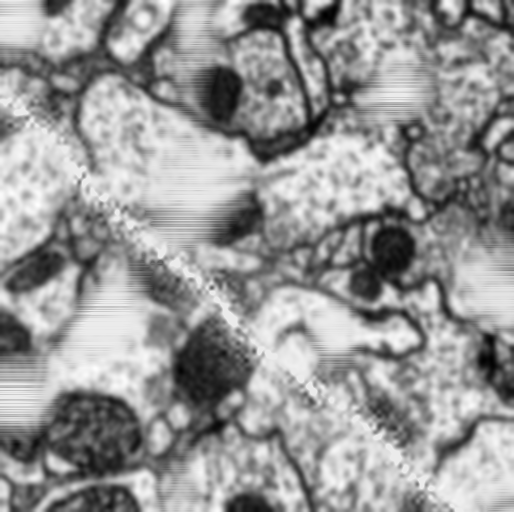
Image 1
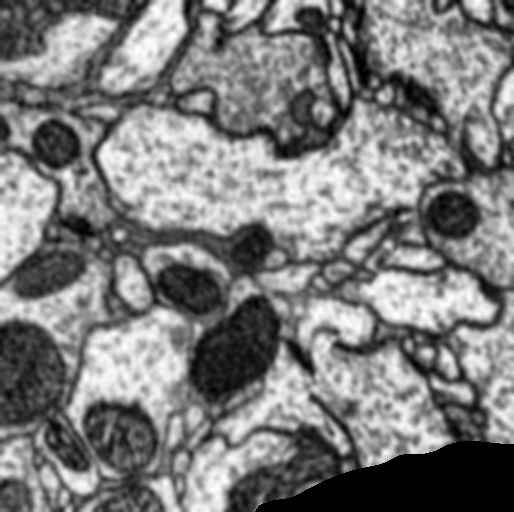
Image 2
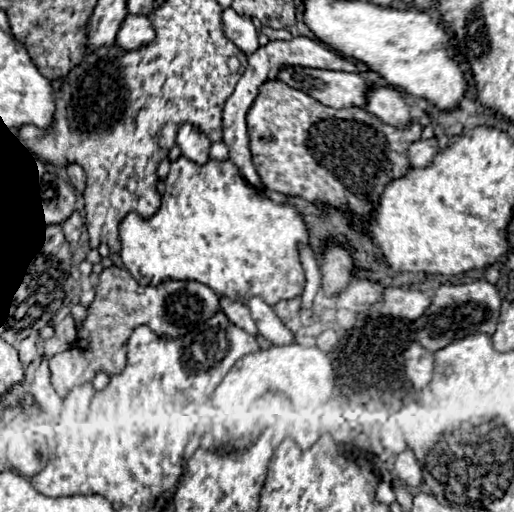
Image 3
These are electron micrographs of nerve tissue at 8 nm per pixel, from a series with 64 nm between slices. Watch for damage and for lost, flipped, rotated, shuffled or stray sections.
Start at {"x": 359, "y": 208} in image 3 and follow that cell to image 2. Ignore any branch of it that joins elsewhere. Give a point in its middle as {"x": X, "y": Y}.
{"x": 257, "y": 80}

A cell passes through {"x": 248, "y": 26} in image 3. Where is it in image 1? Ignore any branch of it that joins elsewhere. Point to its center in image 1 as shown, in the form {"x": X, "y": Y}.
{"x": 318, "y": 0}

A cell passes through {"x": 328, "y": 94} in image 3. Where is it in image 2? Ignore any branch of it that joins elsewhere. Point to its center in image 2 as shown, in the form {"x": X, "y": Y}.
{"x": 305, "y": 9}

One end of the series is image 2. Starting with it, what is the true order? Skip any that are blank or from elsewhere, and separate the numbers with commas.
2, 1, 3

